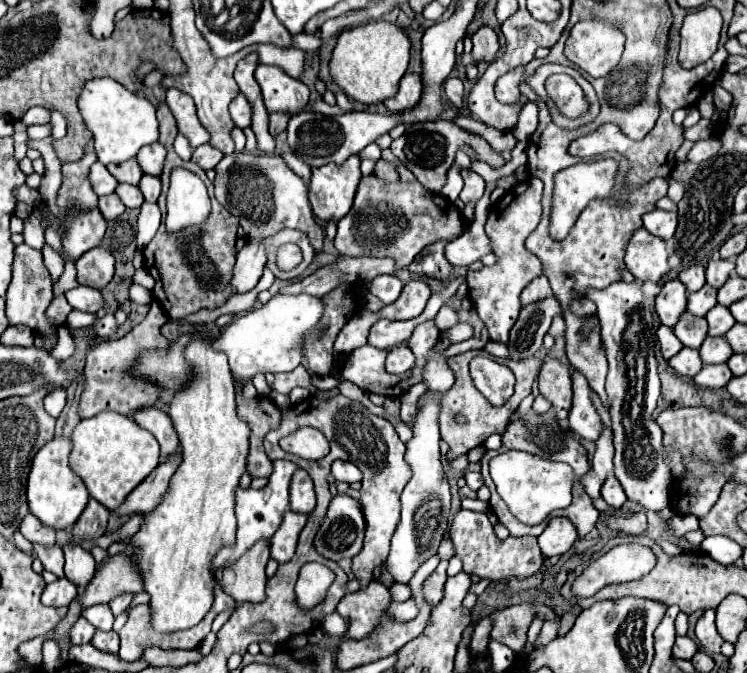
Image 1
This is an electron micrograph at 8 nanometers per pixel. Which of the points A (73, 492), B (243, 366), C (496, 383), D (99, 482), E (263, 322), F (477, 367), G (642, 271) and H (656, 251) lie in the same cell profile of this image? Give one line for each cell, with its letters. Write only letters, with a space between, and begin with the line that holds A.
A
B E
C F
D
G H

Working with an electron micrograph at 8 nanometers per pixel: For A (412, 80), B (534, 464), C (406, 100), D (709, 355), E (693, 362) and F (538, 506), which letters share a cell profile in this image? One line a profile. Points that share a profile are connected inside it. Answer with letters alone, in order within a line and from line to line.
A C
B F
D
E

